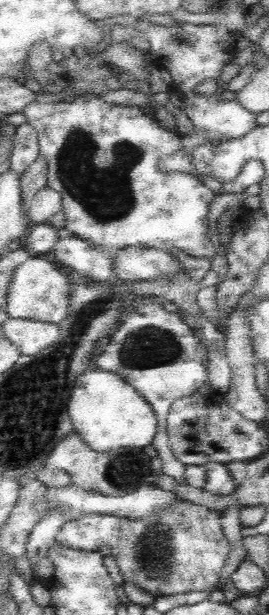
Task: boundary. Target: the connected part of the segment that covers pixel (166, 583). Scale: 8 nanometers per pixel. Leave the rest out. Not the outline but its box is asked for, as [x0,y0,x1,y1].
[56,498,231,598]

